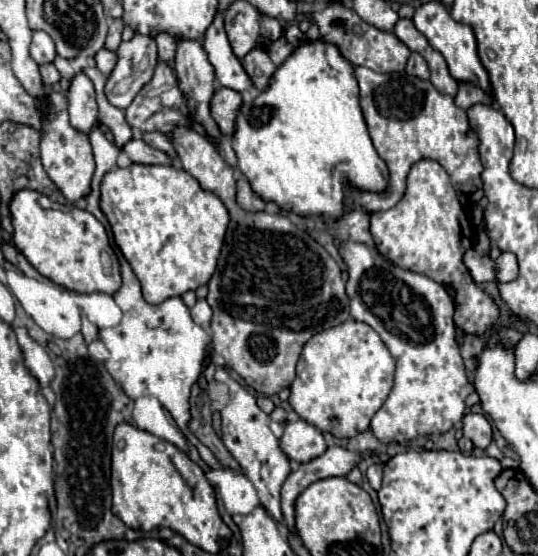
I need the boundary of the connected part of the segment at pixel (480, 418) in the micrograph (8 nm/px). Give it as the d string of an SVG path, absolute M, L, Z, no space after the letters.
M466 414L464 416L464 436L474 442L476 448L486 448L492 442L492 424L484 414Z

